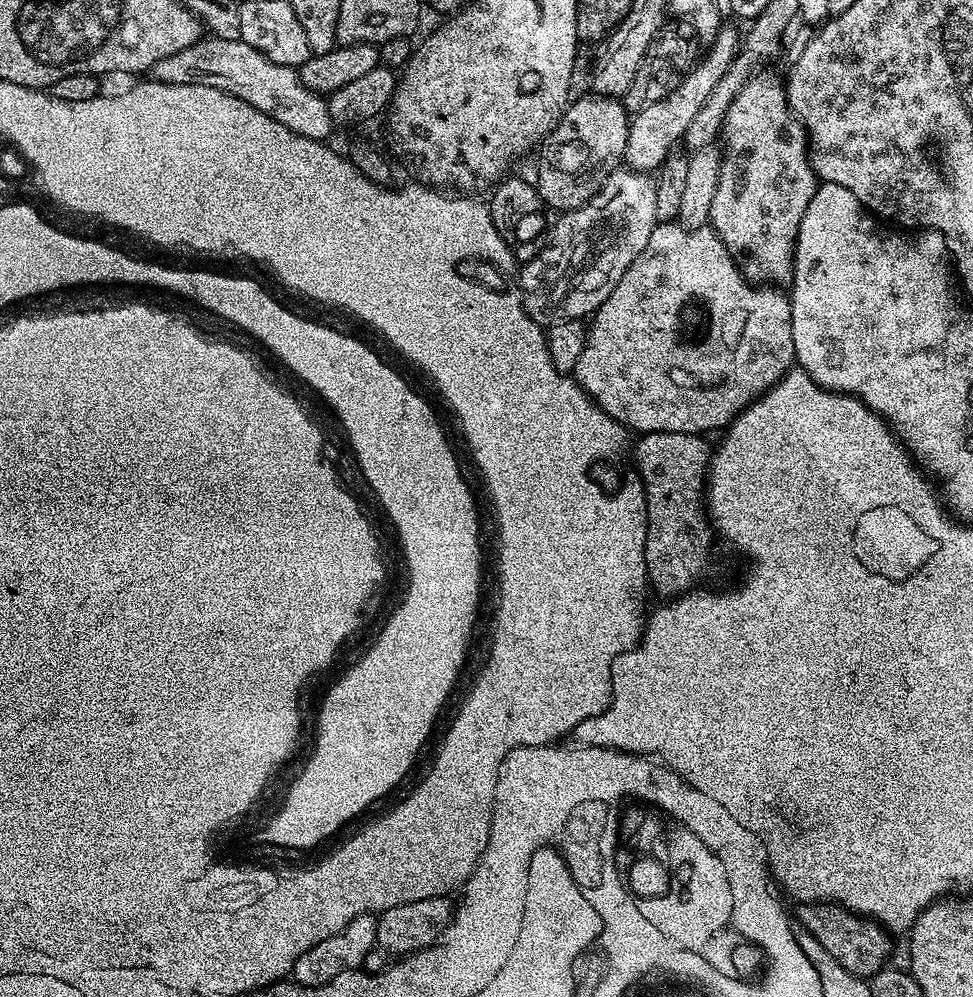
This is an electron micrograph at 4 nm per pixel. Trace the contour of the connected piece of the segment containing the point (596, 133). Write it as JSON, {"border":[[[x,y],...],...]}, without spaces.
{"border":[[[589,94],[581,100],[569,103],[558,126],[550,135],[544,137],[538,148],[540,165],[536,168],[534,183],[541,201],[547,207],[549,204],[550,207],[557,208],[557,213],[567,214],[575,208],[581,208],[583,204],[587,204],[590,198],[594,198],[600,187],[603,186],[605,178],[621,167],[626,150],[629,119],[630,114],[615,96]]]}

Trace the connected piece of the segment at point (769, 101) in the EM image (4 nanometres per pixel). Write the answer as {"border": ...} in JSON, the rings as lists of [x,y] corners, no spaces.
{"border":[[[756,74],[730,104],[722,131],[721,176],[714,193],[707,223],[718,234],[726,250],[736,259],[741,274],[761,286],[788,286],[792,282],[792,262],[796,254],[796,235],[800,219],[810,206],[818,187],[812,170],[806,133],[788,107],[785,85],[776,76]]]}

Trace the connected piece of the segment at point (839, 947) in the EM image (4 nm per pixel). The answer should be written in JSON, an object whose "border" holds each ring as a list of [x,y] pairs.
{"border":[[[804,904],[801,907],[800,920],[803,931],[820,936],[836,956],[840,956],[846,972],[861,978],[871,978],[889,963],[893,937],[875,920],[867,916],[857,916],[839,904]]]}

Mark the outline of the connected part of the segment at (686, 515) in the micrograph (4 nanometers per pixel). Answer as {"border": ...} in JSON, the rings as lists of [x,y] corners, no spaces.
{"border":[[[645,432],[636,444],[635,475],[644,483],[648,507],[648,529],[644,561],[648,567],[648,583],[655,595],[676,592],[692,580],[692,572],[700,572],[704,556],[708,556],[708,528],[700,516],[700,495],[705,489],[708,466],[713,449],[703,435],[694,432]]]}

